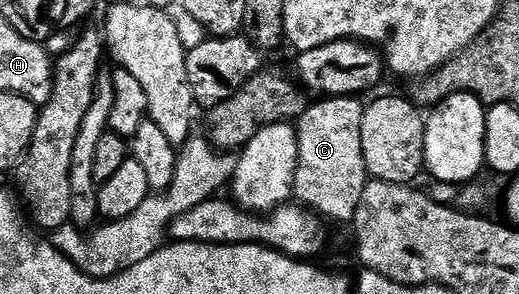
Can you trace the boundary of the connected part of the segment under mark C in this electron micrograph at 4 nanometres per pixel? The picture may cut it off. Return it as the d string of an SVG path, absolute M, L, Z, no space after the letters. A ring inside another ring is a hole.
M330 97L317 101L320 101L317 105L316 102L309 104L295 126L298 163L294 197L301 206L321 218L350 223L356 218L362 191L370 180L360 134L364 105L356 97Z

